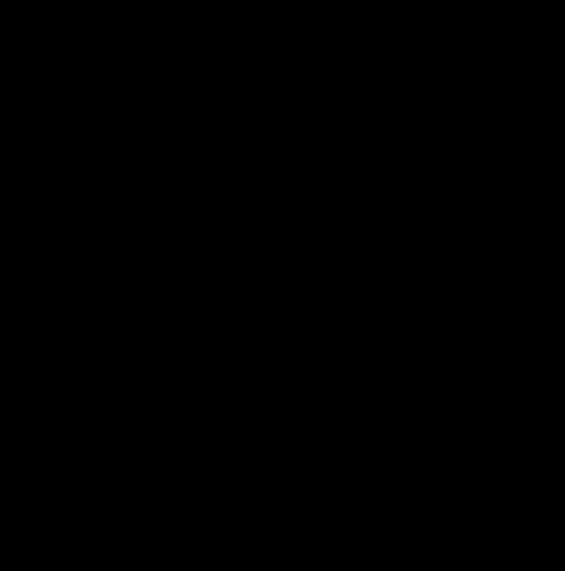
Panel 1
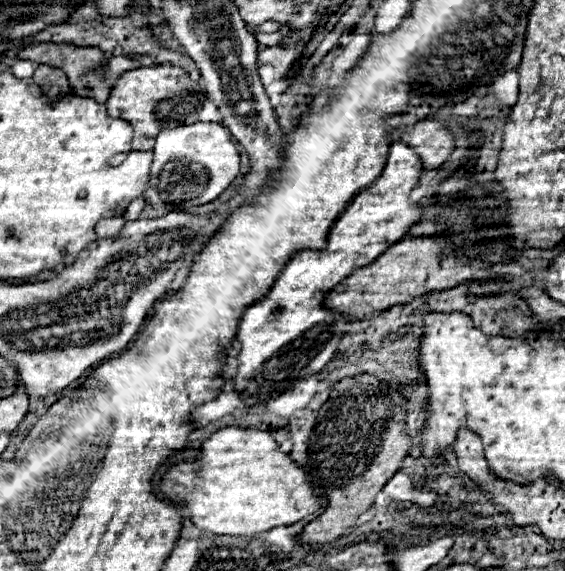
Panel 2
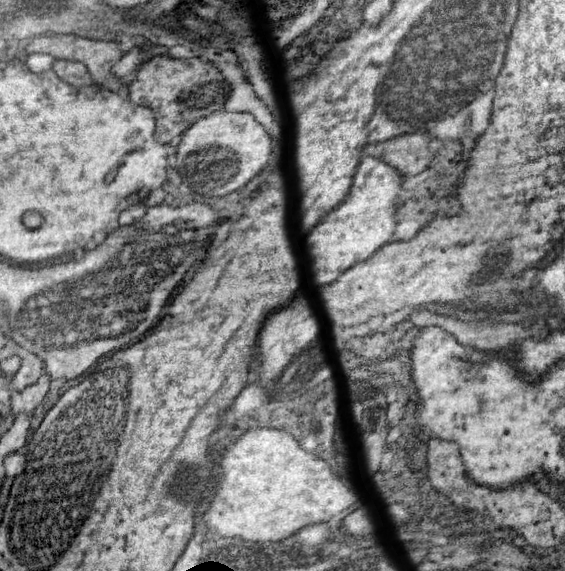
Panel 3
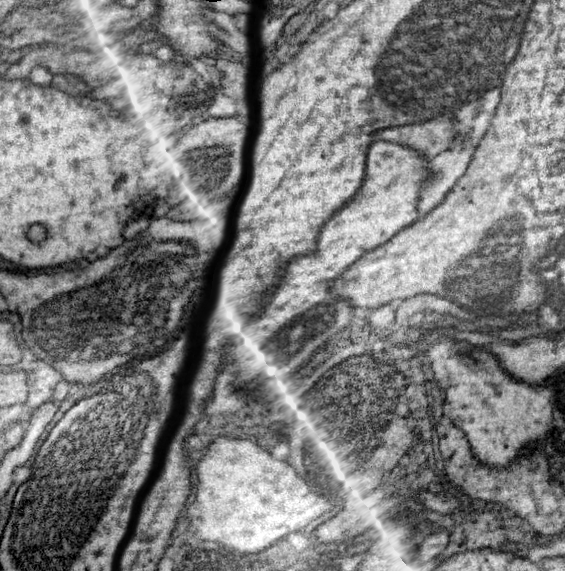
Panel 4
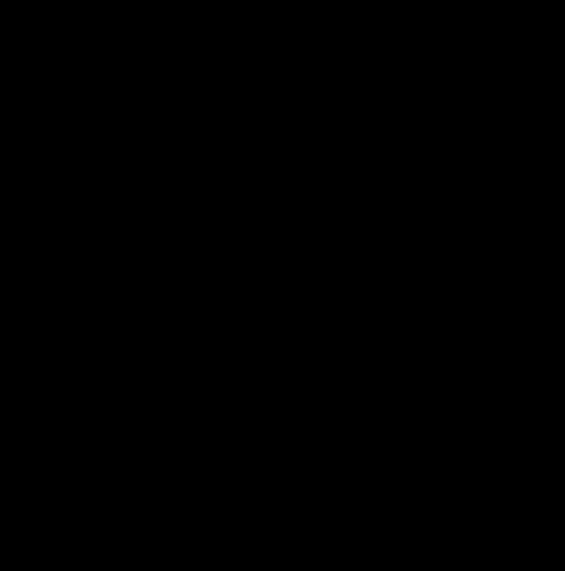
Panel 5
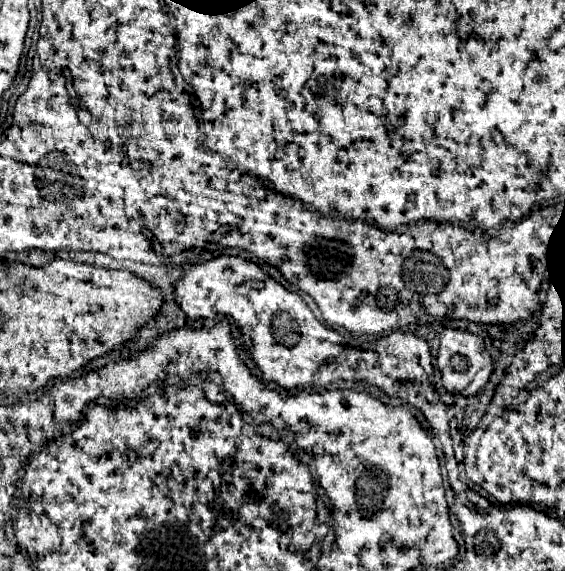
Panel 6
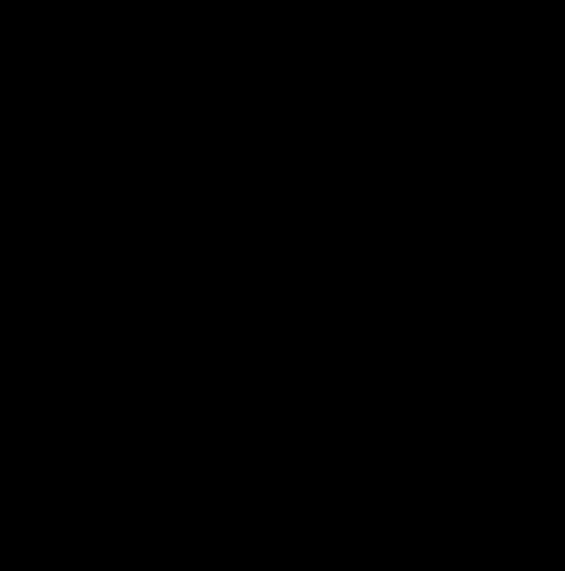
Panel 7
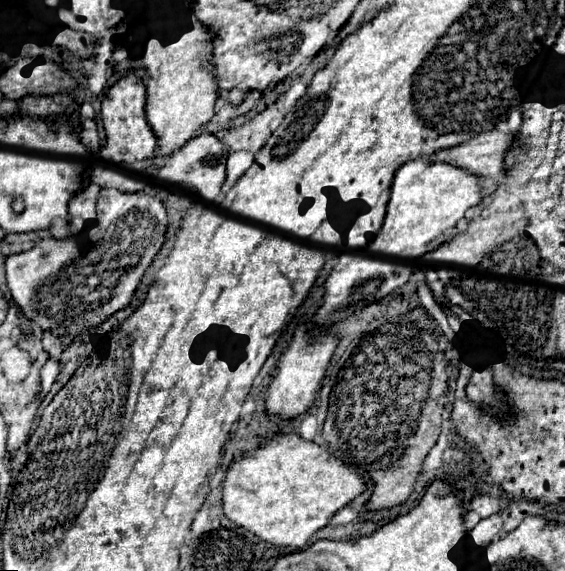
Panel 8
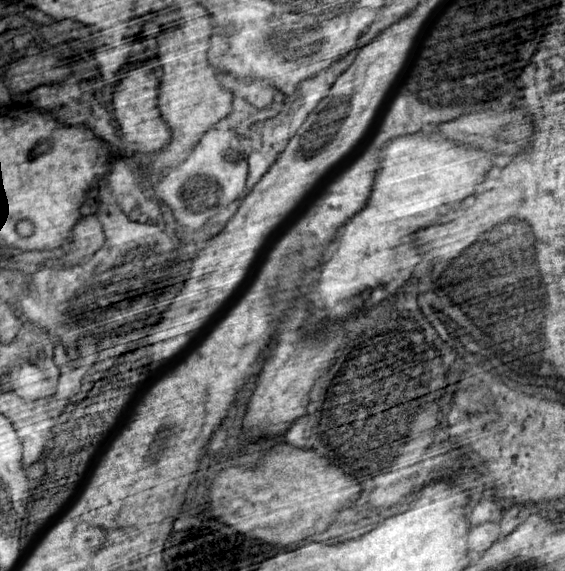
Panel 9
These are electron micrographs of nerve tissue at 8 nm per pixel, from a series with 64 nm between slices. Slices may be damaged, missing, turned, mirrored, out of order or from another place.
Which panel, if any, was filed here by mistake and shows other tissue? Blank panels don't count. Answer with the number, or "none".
6

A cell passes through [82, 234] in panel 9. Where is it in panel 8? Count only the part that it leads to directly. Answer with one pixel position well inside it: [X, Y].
[83, 212]

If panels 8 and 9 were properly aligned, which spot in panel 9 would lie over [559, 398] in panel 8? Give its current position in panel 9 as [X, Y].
[549, 404]

